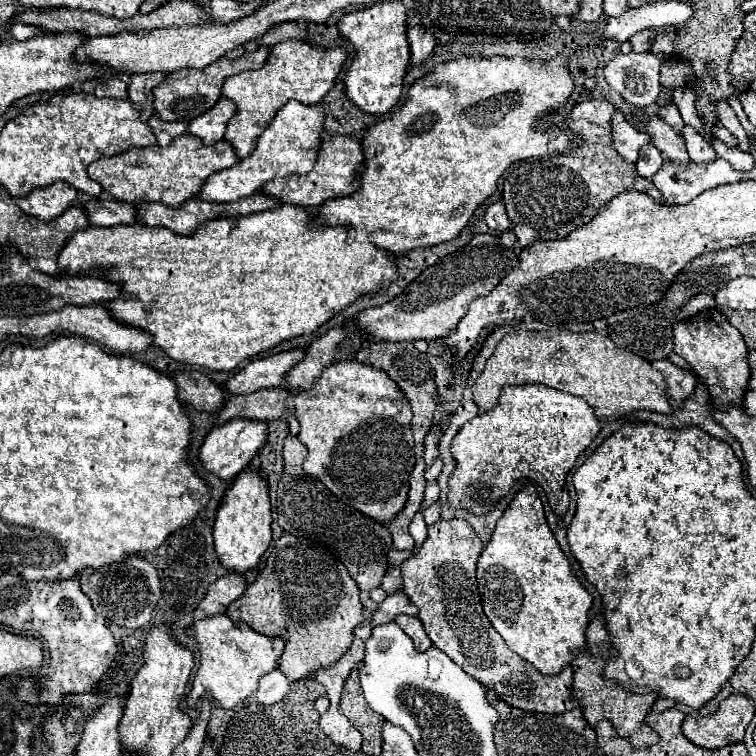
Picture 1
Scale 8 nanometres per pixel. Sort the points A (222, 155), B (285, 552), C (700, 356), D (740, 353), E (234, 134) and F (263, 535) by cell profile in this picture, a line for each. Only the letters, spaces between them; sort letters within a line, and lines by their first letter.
A
B
C D
E
F

